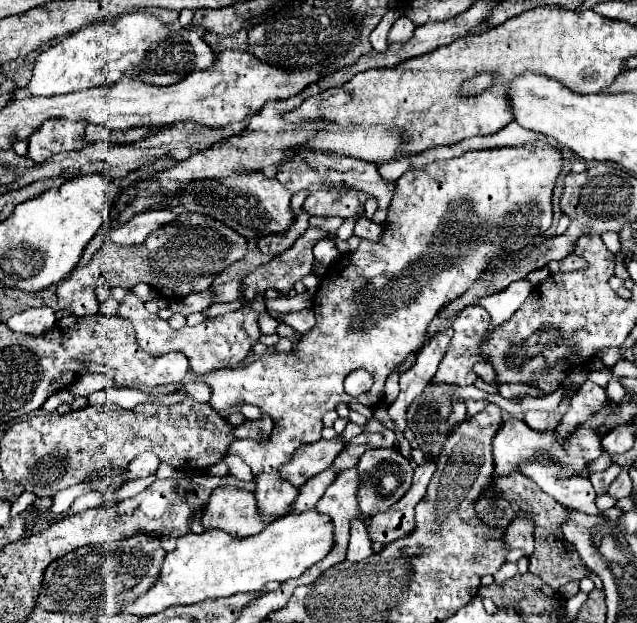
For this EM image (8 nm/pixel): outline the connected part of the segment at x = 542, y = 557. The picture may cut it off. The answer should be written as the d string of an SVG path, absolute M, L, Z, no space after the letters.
M521 473L495 479L493 489L475 505L477 505L477 515L489 527L507 527L517 515L531 515L535 519L535 551L529 561L529 571L541 577L543 583L547 583L555 591L569 581L579 581L587 577L587 569L579 561L577 551L573 551L573 545L565 543L565 537L561 535L561 523L565 523L565 511L569 509L561 507L561 503L557 503L551 495L543 493L541 487L533 483L533 479Z

